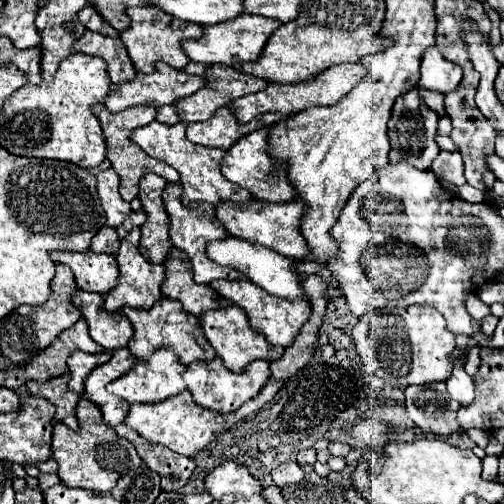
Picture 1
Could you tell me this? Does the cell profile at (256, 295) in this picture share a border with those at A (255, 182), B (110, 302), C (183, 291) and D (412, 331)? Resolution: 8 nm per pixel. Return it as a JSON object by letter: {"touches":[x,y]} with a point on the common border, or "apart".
{"A":"apart","B":"apart","C":{"touches":[219,294]},"D":"apart"}

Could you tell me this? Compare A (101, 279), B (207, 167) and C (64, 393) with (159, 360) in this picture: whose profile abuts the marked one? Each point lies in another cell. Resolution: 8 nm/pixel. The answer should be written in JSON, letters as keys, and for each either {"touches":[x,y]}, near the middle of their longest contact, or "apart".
{"A":"apart","B":"apart","C":"apart"}

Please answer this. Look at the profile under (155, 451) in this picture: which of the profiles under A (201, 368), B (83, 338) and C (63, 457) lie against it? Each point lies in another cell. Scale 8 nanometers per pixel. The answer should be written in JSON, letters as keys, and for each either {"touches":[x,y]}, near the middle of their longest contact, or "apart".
{"A":"apart","B":"apart","C":{"touches":[129,442]}}

